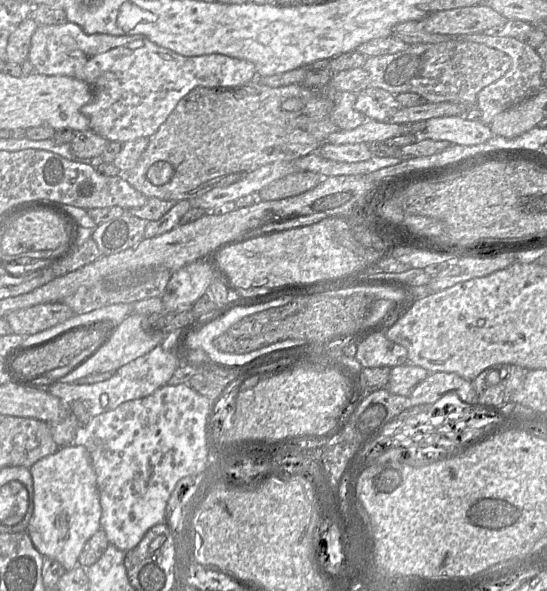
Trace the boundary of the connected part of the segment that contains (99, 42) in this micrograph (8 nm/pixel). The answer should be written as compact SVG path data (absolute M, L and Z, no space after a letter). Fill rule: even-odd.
M69 21L64 24L39 25L31 38L28 60L37 73L69 76L90 85L93 98L81 109L89 119L90 129L108 141L120 143L151 137L178 102L197 86L236 87L257 78L255 65L247 60L217 53L185 56L161 47L142 35L87 34L79 25Z

